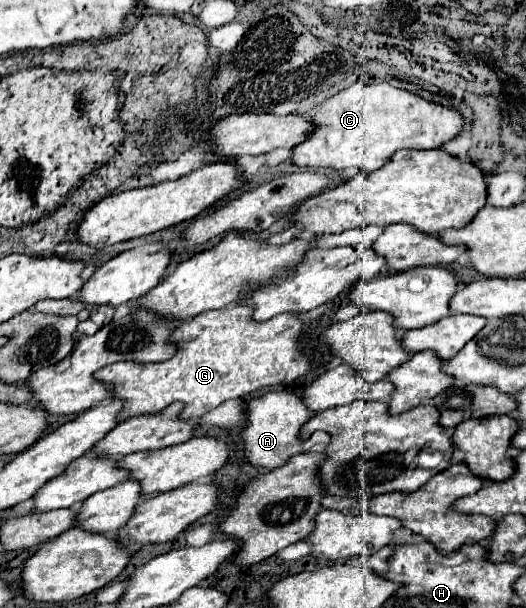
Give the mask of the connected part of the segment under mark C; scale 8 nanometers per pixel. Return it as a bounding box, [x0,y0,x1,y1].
[294,82,464,172]

